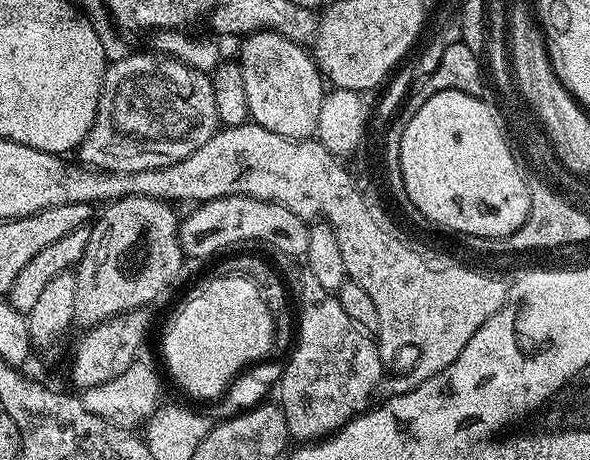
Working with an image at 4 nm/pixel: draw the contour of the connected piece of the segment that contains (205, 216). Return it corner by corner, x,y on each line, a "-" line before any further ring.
218,197
212,201
204,201
196,204
195,209
188,217
184,216
179,223
179,242
184,247
195,245
199,253
219,253
222,249
227,249
230,245
235,245
238,241
267,241
271,240
271,245
275,249
280,249
283,253
288,253
291,257
302,258
309,247
309,225
302,217
293,215
289,207
278,205
272,201
258,201
255,197

